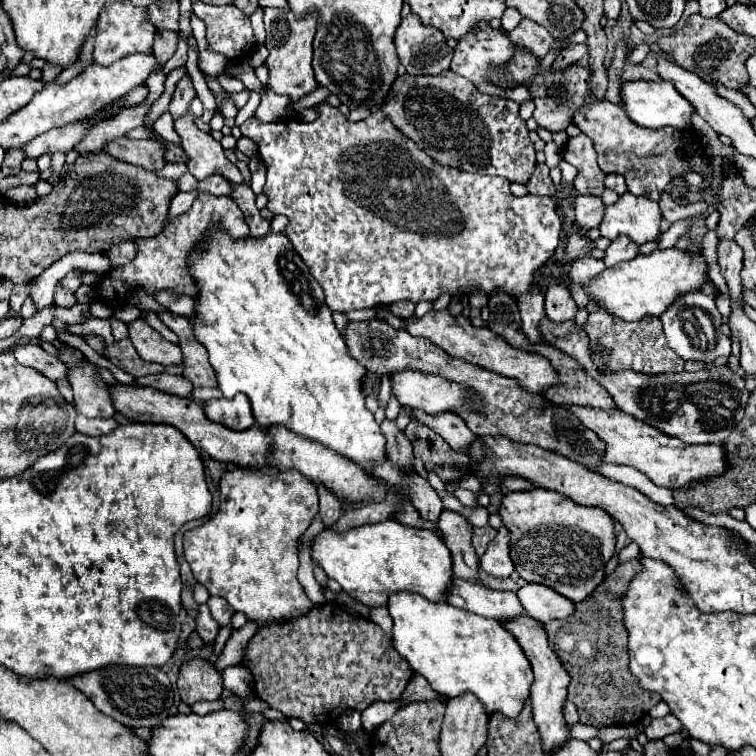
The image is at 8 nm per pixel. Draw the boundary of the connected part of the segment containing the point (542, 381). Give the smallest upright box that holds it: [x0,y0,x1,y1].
[406,309,558,393]

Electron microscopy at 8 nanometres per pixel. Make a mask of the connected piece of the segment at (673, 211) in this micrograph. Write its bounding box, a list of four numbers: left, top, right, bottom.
[658,193,708,223]

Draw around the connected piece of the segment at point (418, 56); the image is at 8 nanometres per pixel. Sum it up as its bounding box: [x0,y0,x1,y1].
[394,13,452,75]

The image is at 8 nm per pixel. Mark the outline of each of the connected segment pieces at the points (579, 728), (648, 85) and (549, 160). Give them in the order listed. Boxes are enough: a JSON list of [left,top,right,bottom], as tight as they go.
[[570,723,598,741],[620,81,694,129],[544,143,562,167]]

